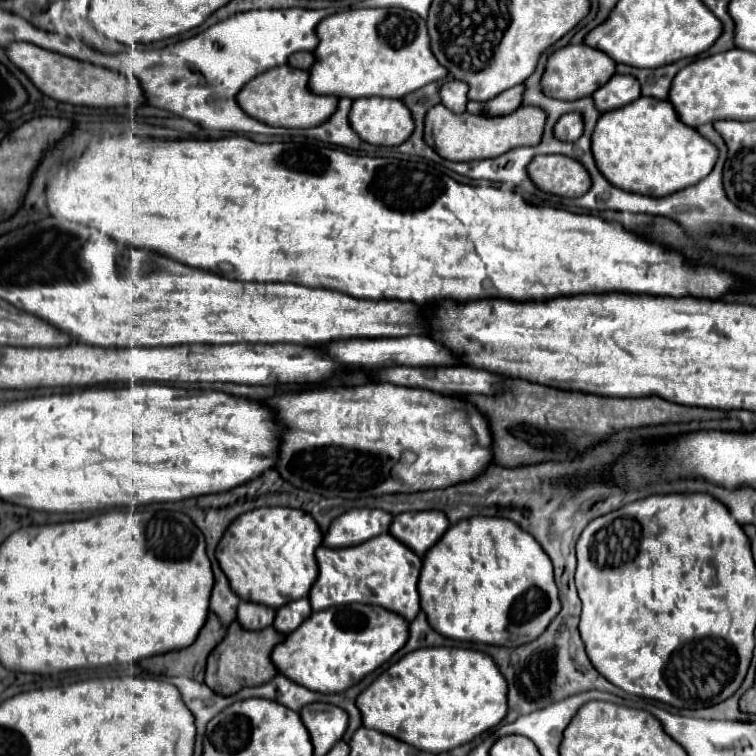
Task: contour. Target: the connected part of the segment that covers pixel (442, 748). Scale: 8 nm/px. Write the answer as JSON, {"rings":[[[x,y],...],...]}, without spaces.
{"rings":[[[424,647],[390,665],[358,695],[356,707],[362,713],[364,727],[440,755],[472,741],[504,719],[508,711],[506,681],[496,663],[484,653],[456,647]]]}

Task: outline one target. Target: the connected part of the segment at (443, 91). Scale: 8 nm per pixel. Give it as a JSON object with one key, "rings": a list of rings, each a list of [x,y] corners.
{"rings":[[[446,81],[440,85],[440,101],[444,107],[448,107],[454,113],[464,113],[466,111],[466,103],[468,103],[468,85],[464,85],[462,81]]]}

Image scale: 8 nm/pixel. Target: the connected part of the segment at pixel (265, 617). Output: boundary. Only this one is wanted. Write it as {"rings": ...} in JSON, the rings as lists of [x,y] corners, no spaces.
{"rings":[[[242,601],[238,605],[238,621],[248,631],[260,631],[270,627],[274,623],[274,617],[276,617],[276,609],[260,603]]]}

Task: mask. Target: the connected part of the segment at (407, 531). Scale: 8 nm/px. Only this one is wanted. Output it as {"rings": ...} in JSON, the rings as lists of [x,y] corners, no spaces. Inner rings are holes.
{"rings":[[[430,509],[396,515],[390,525],[390,533],[398,541],[404,541],[404,545],[408,545],[414,553],[424,557],[424,553],[446,533],[448,527],[448,517],[442,511]]]}

